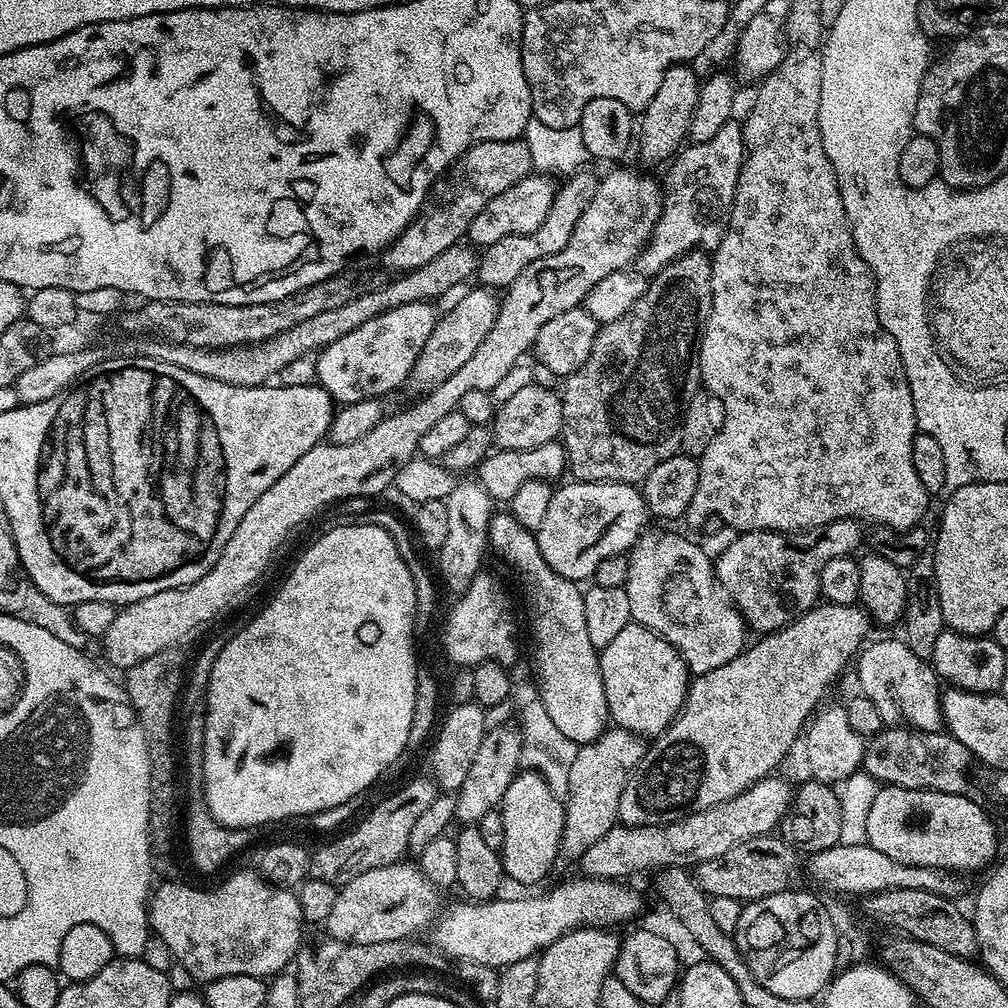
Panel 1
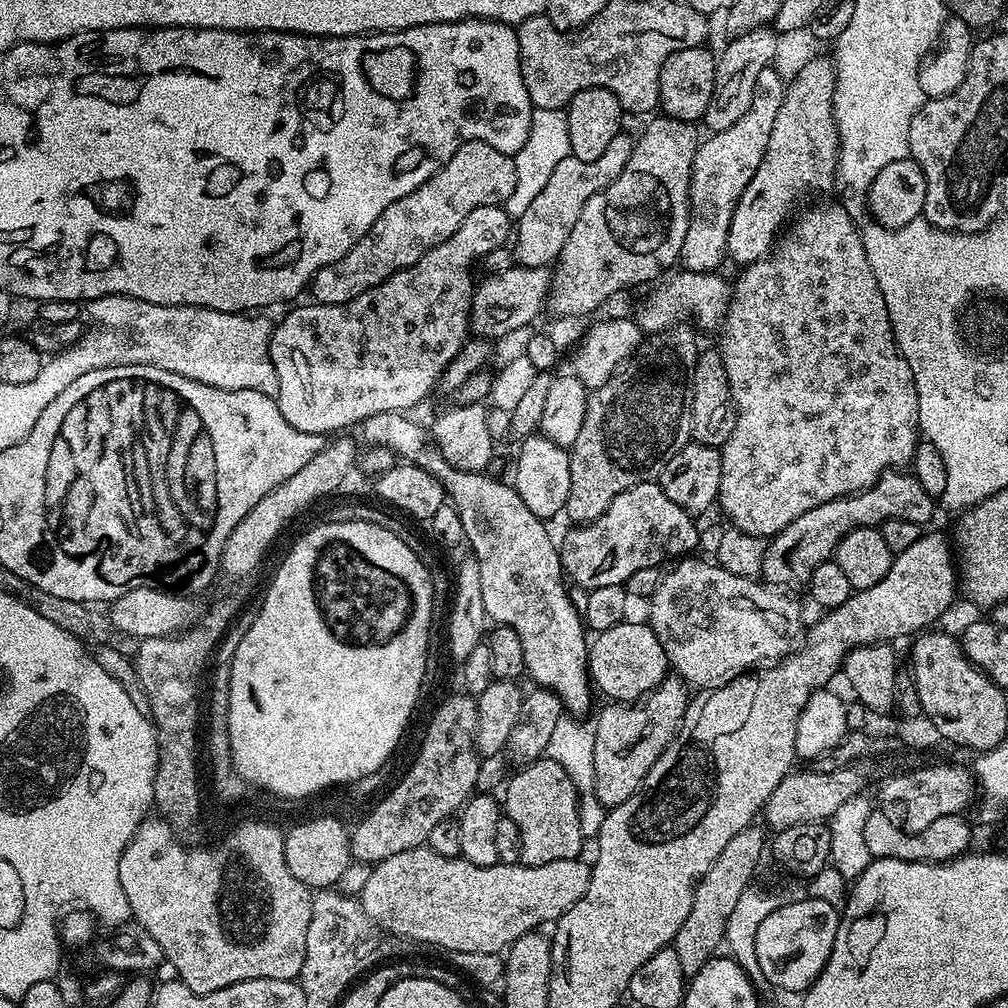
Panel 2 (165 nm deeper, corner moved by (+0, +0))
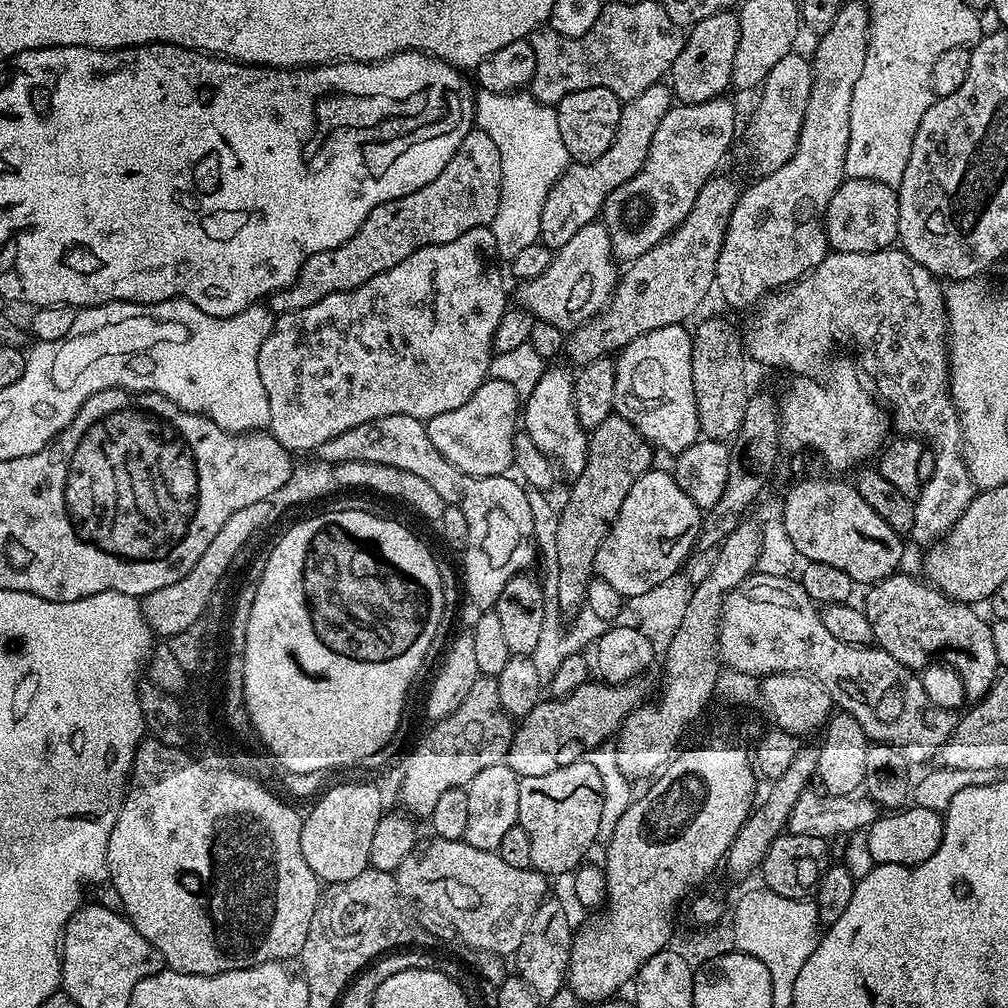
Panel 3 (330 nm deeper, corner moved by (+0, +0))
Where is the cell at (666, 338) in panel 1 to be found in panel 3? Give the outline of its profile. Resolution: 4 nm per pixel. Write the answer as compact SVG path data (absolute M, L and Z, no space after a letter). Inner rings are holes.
M618 415L608 416L602 426L590 433L586 470L571 481L568 501L564 508L562 504L559 509L558 586L554 596L559 611L565 617L571 618L585 607L588 582L593 579L596 570L598 546L602 546L612 523L618 518L618 510L622 510L622 502L626 494L630 494L630 486L634 486L634 482L638 482L638 478L653 467L652 455L652 445L629 420Z

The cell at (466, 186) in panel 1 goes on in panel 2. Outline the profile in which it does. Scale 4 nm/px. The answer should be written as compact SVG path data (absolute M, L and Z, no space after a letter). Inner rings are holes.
M481 140L466 142L452 155L450 162L446 162L426 183L418 186L418 190L406 194L406 198L398 198L398 202L390 202L390 206L378 214L378 222L374 222L369 232L345 256L338 258L338 262L330 262L330 266L322 266L322 270L316 272L310 285L311 299L318 304L345 304L358 298L358 294L366 294L366 290L386 282L386 278L401 268L417 264L422 254L426 254L435 244L446 242L446 238L450 238L450 234L454 234L454 230L466 222L466 214L470 214L470 210L478 210L478 206L487 204L503 205L510 194L514 194L515 185L516 161L513 157L502 154L502 150L494 150L494 146Z

